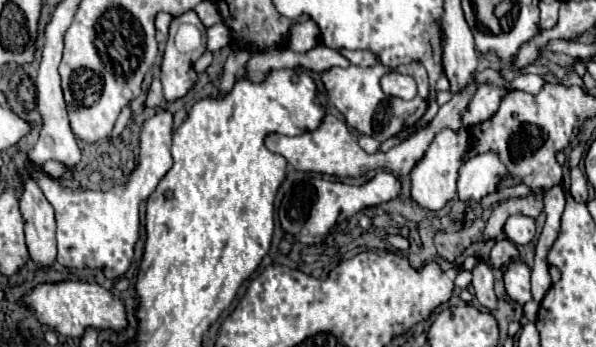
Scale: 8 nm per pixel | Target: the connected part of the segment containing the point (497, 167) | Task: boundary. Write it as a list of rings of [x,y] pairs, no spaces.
[[[494,151],[478,153],[460,169],[458,199],[466,203],[480,201],[484,195],[494,193],[496,187],[508,177],[510,173],[506,171],[506,165],[498,159]]]

